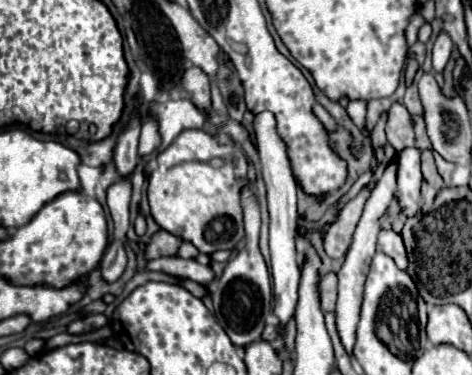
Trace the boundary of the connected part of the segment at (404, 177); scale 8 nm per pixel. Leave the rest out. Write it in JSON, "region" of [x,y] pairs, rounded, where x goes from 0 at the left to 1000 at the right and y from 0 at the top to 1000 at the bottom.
{"region":[[[879,392],[854,397],[845,408],[845,467],[841,467],[841,525],[850,563],[879,563],[892,520],[892,403]]]}

